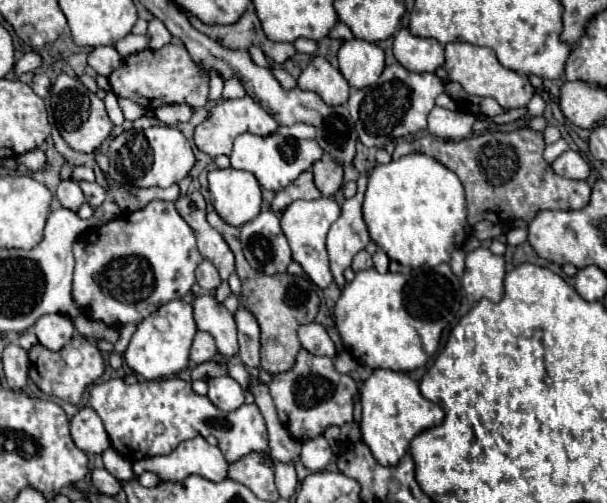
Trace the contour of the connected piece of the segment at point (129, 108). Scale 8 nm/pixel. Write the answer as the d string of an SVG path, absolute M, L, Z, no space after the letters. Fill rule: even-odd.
M121 98L119 100L119 106L121 106L121 110L123 110L123 114L125 114L127 120L137 120L137 118L145 116L145 110L139 104L133 104L133 100Z

